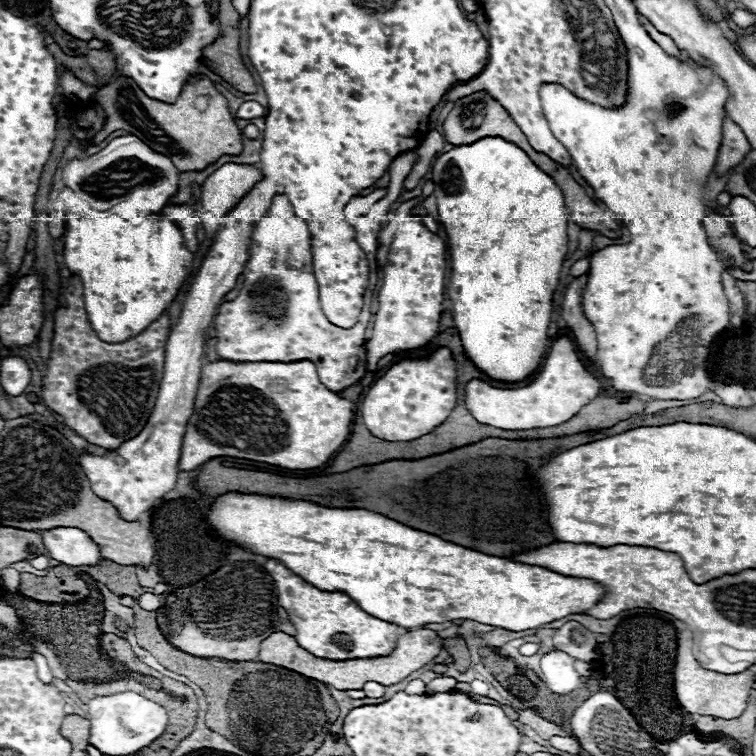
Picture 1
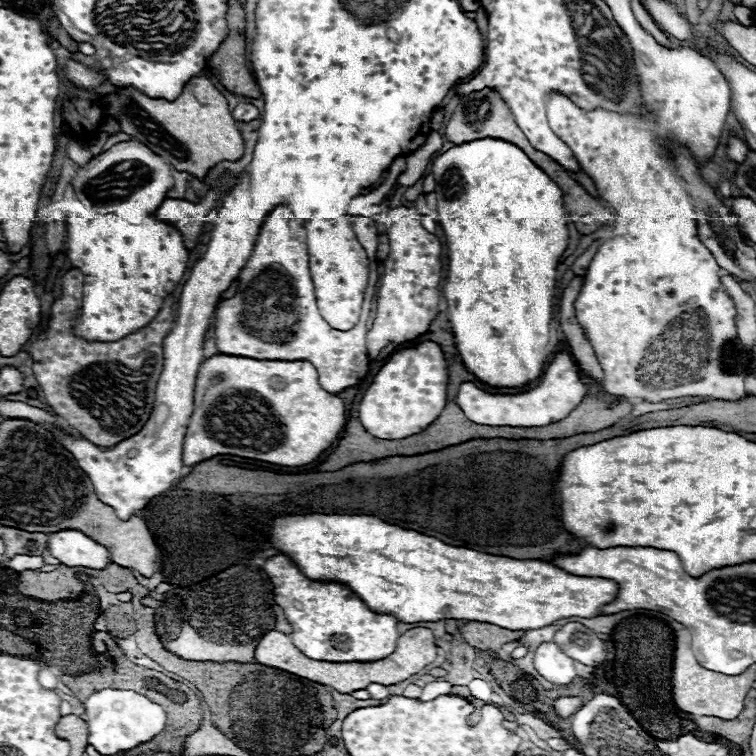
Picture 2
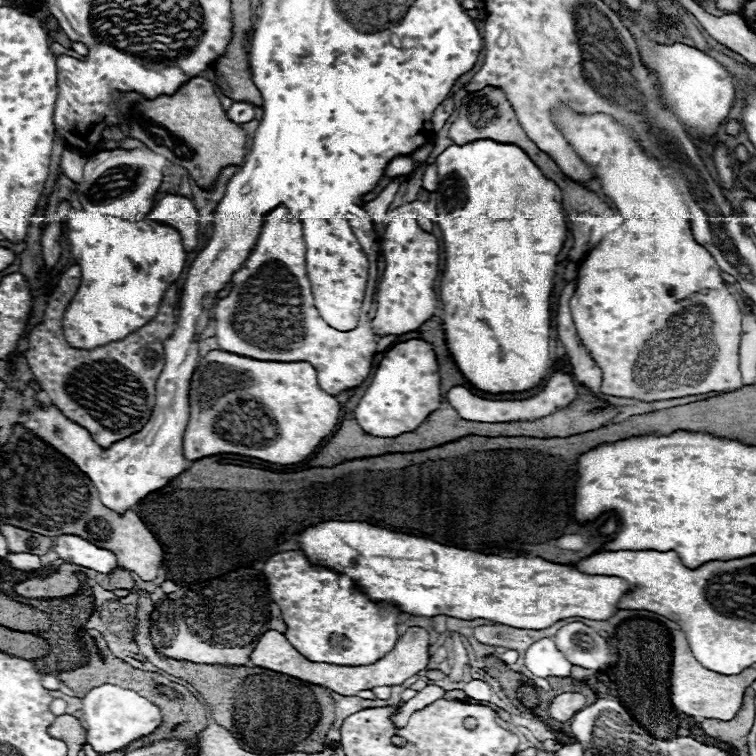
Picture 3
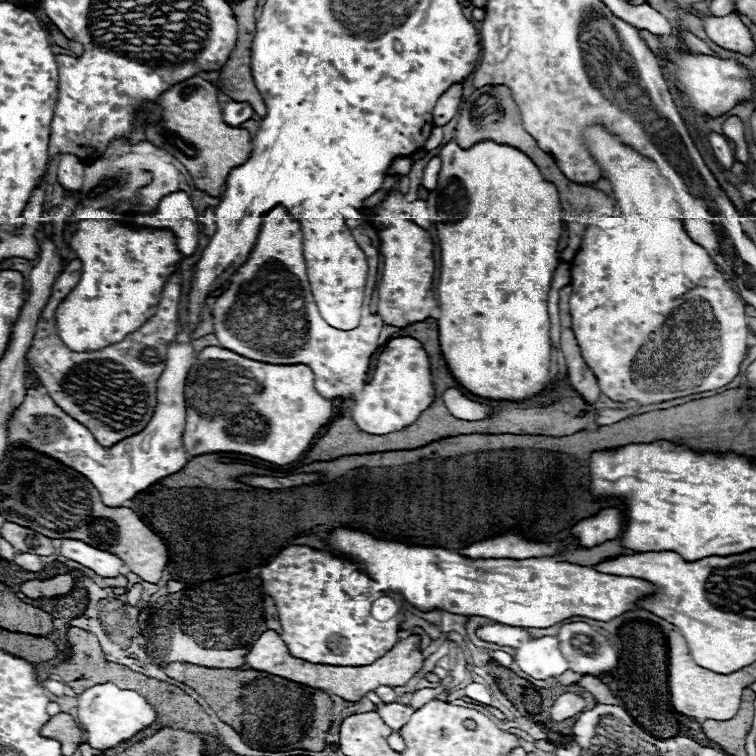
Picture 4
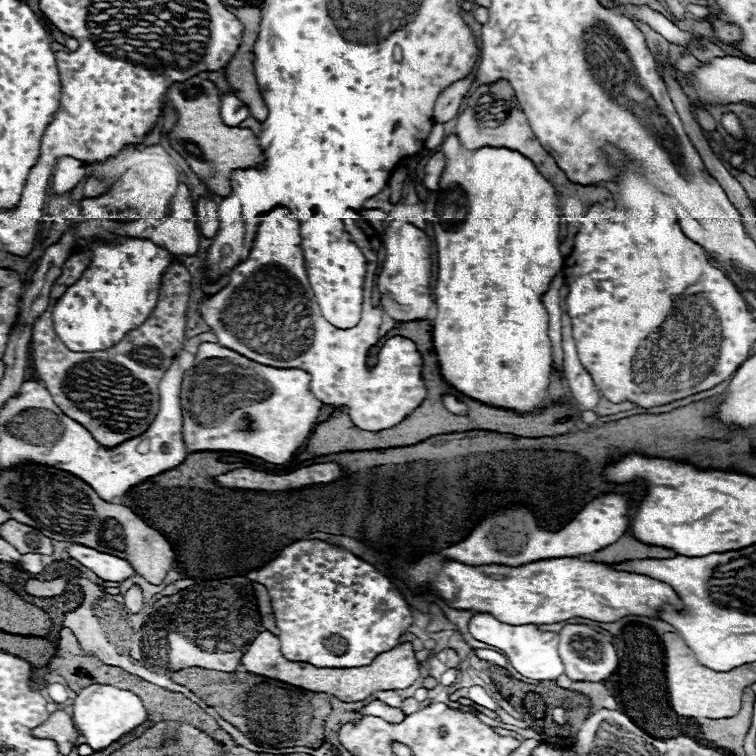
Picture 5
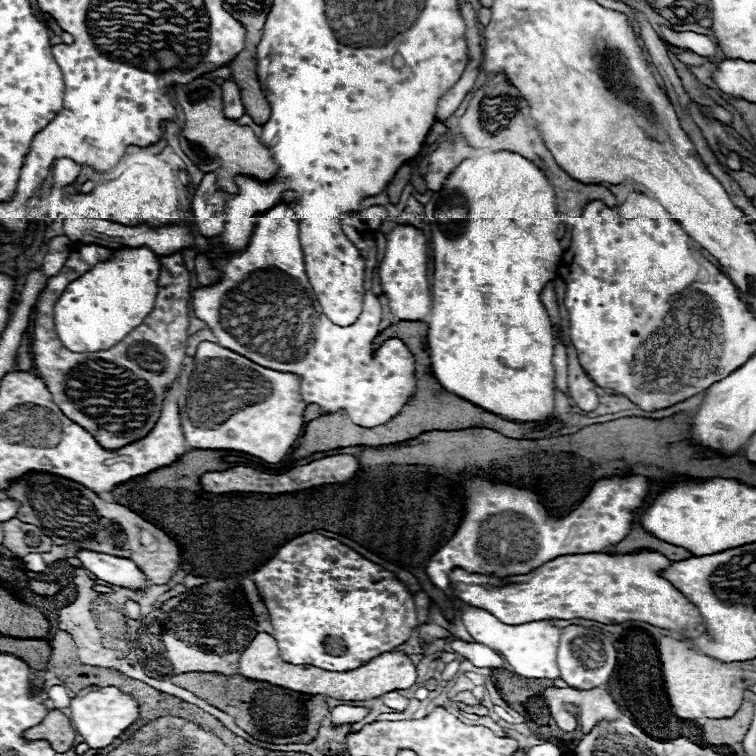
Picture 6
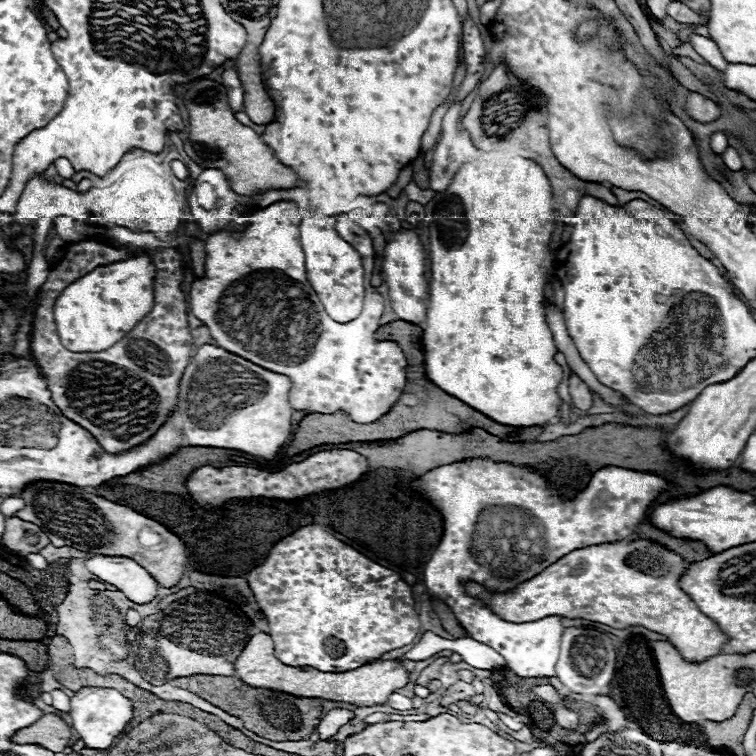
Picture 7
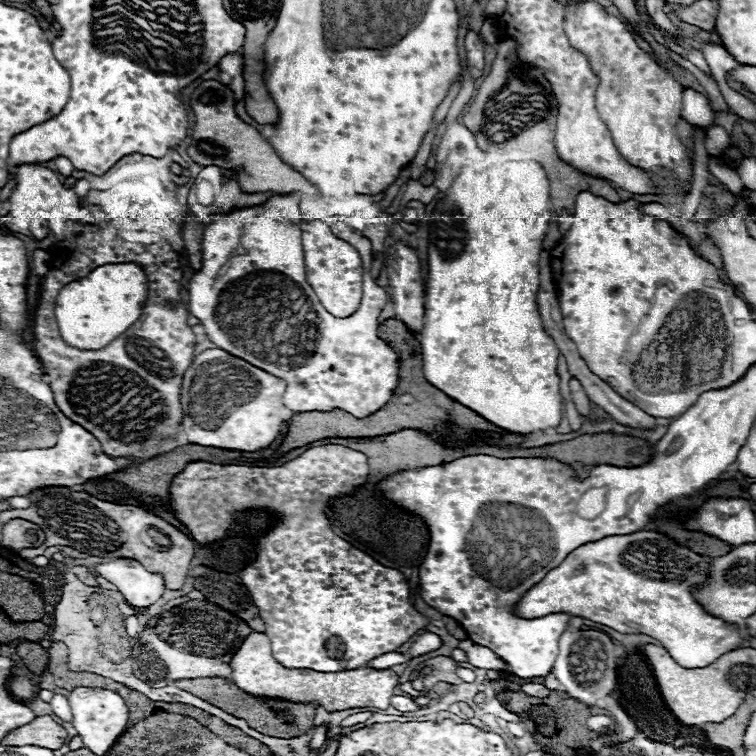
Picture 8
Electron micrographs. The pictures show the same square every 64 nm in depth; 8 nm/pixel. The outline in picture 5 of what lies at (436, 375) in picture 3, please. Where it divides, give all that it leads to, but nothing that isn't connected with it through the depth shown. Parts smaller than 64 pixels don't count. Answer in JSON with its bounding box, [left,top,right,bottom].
[200,208,428,430]

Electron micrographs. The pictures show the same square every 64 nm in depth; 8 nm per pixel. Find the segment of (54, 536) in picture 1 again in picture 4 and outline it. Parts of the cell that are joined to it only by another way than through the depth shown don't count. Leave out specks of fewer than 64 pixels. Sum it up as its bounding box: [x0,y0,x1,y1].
[58,538,128,578]

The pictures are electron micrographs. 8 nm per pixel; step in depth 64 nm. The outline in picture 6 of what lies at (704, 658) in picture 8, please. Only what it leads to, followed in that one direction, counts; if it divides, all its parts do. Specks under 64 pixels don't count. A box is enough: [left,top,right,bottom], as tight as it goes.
[450,550,702,638]

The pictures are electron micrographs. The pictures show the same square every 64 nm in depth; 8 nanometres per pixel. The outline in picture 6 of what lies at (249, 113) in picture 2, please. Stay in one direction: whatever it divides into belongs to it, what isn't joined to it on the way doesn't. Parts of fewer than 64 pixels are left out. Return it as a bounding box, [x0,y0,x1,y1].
[222,80,246,120]

